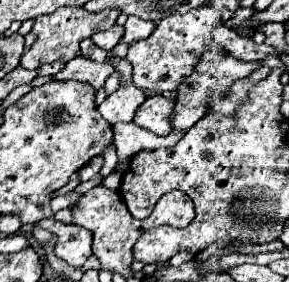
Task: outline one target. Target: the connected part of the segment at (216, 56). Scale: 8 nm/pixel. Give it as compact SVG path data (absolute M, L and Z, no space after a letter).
M206 50L206 54L202 54L198 64L194 66L192 74L188 78L184 78L182 84L176 88L176 100L174 100L174 108L172 108L172 114L170 114L172 128L180 130L180 132L186 132L188 128L192 128L202 118L202 114L208 110L208 106L210 106L210 100L208 100L208 92L210 90L216 90L218 96L224 96L228 92L228 86L234 80L246 78L258 66L260 66L258 62L236 60L230 54L226 54L224 50Z

